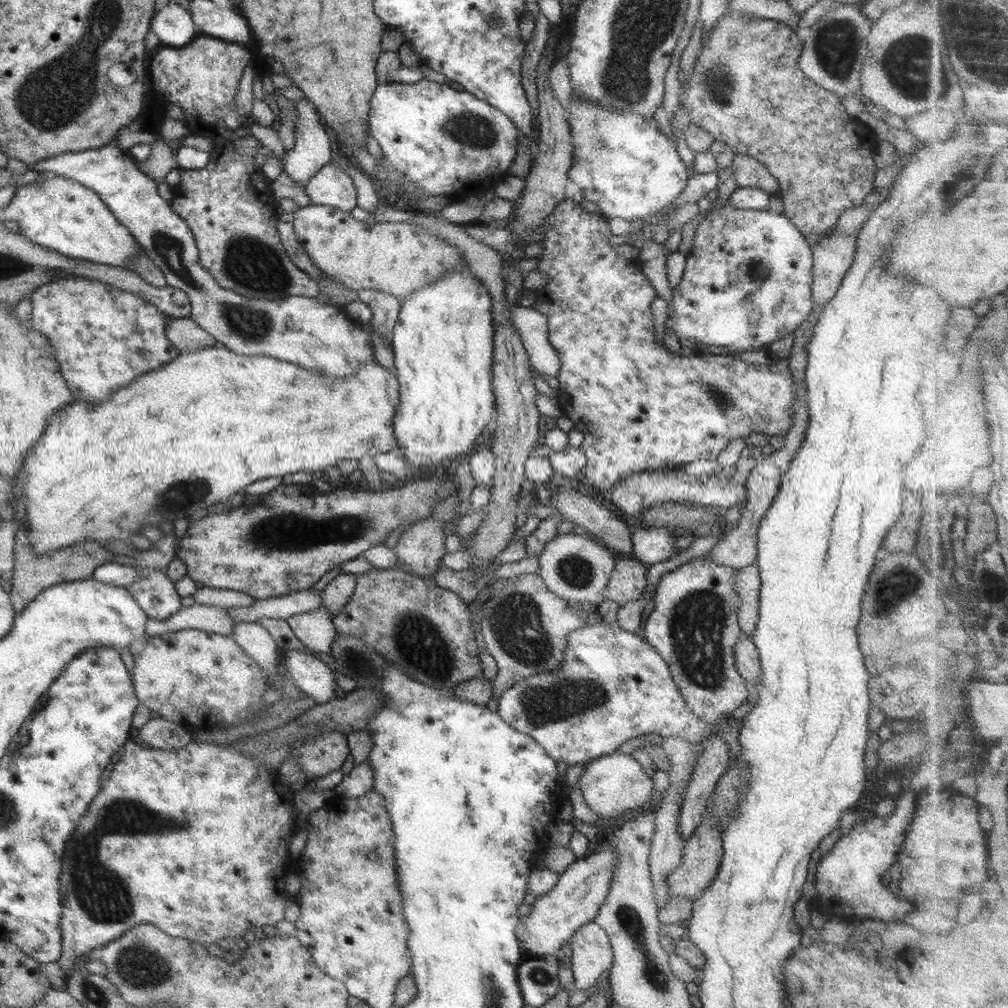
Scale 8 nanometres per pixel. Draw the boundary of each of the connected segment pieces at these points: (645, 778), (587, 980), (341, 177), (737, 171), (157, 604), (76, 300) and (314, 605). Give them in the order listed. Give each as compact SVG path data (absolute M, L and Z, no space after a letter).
M620 751L588 761L583 765L580 773L578 786L588 806L600 817L615 817L625 810L642 810L651 805L658 796L654 794L651 776L644 771L642 765L631 755Z
M594 921L588 922L584 926L578 928L574 936L570 940L570 946L573 950L572 972L574 973L574 985L576 990L589 990L600 981L600 976L612 968L613 948L609 941L609 936L605 930L602 930Z
M332 163L324 165L305 186L312 205L326 205L346 212L357 206L357 188L351 178Z
M738 154L735 156L731 167L739 187L756 187L766 191L769 195L778 193L779 186L776 178L754 158Z
M132 567L139 579L126 588L149 618L166 620L182 608L175 582L158 570Z
M56 278L43 283L32 295L32 326L50 341L73 397L95 405L110 394L128 386L136 377L158 369L177 358L179 353L166 340L165 324L169 321L162 311L138 296L122 291L97 279Z
M310 588L300 590L291 595L274 597L266 600L256 600L247 607L228 609L231 620L240 622L255 622L260 618L281 618L287 620L292 615L316 610L322 605L321 593L312 593Z

